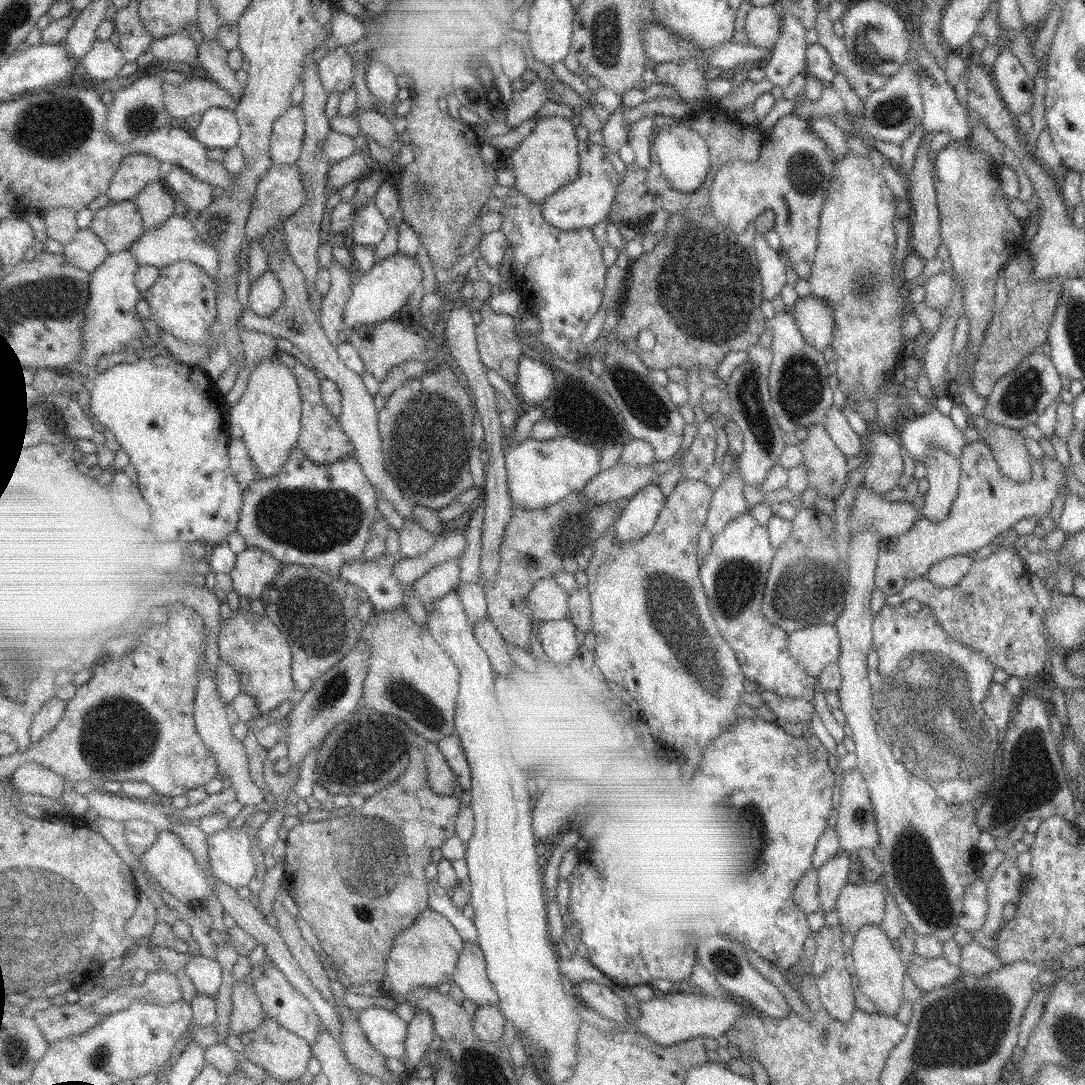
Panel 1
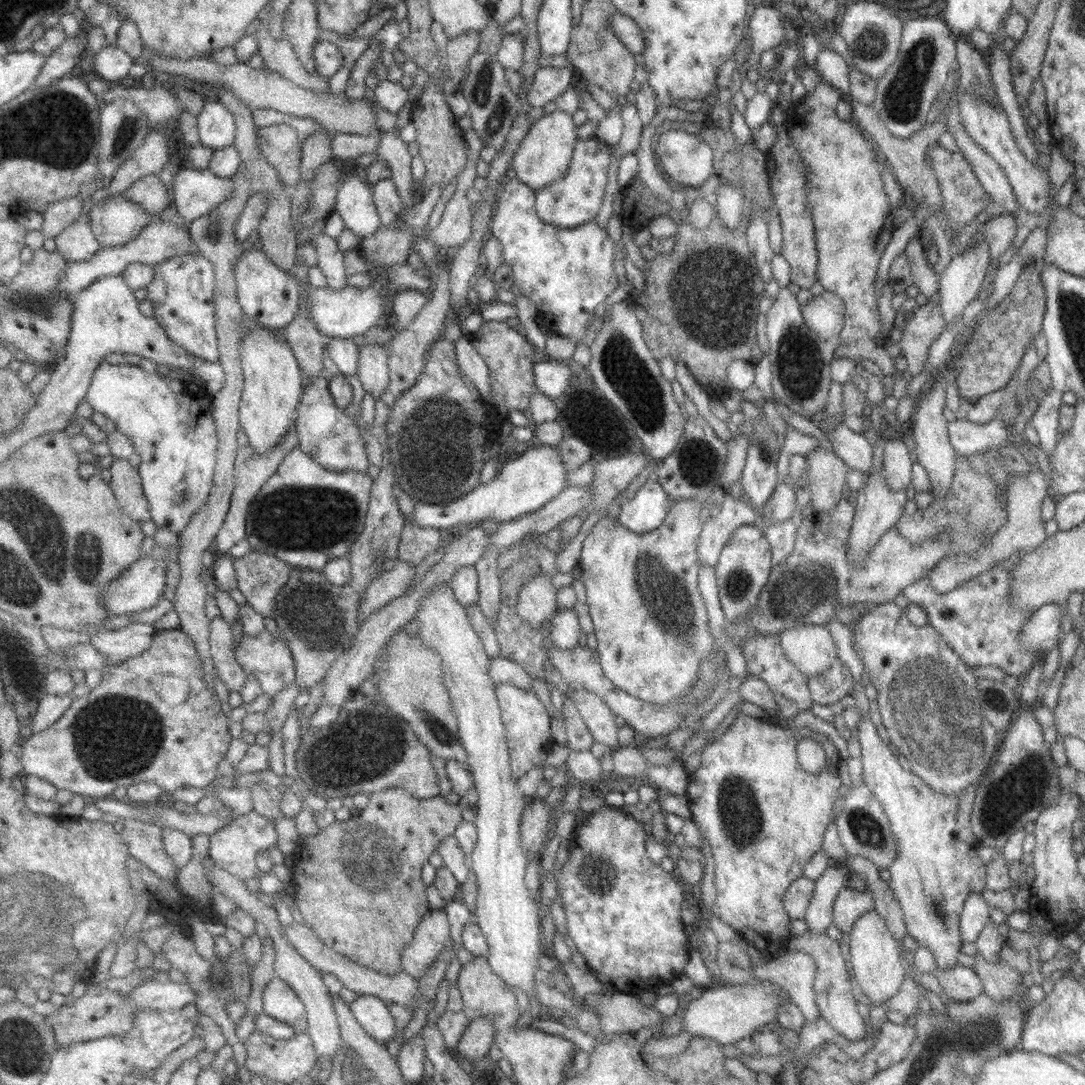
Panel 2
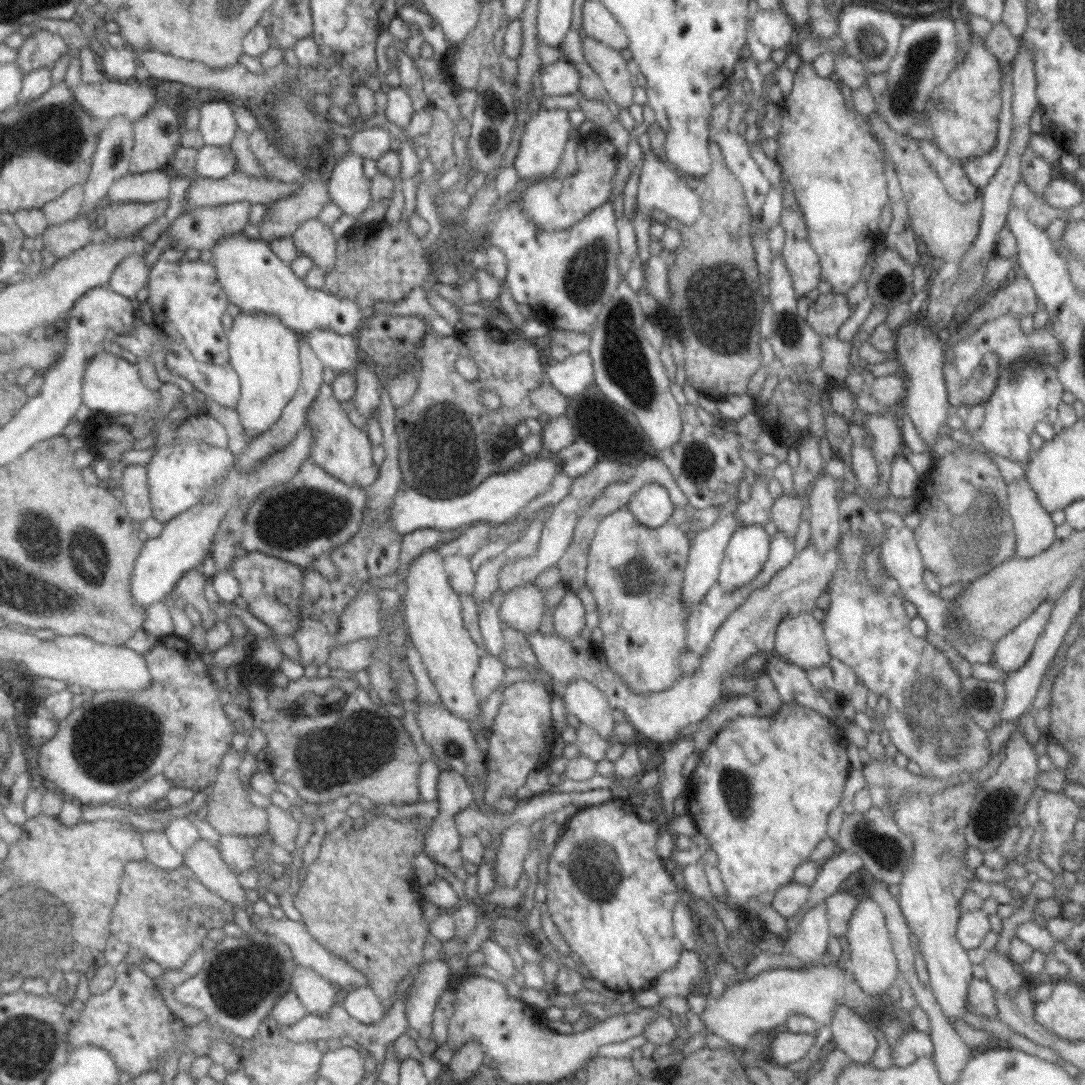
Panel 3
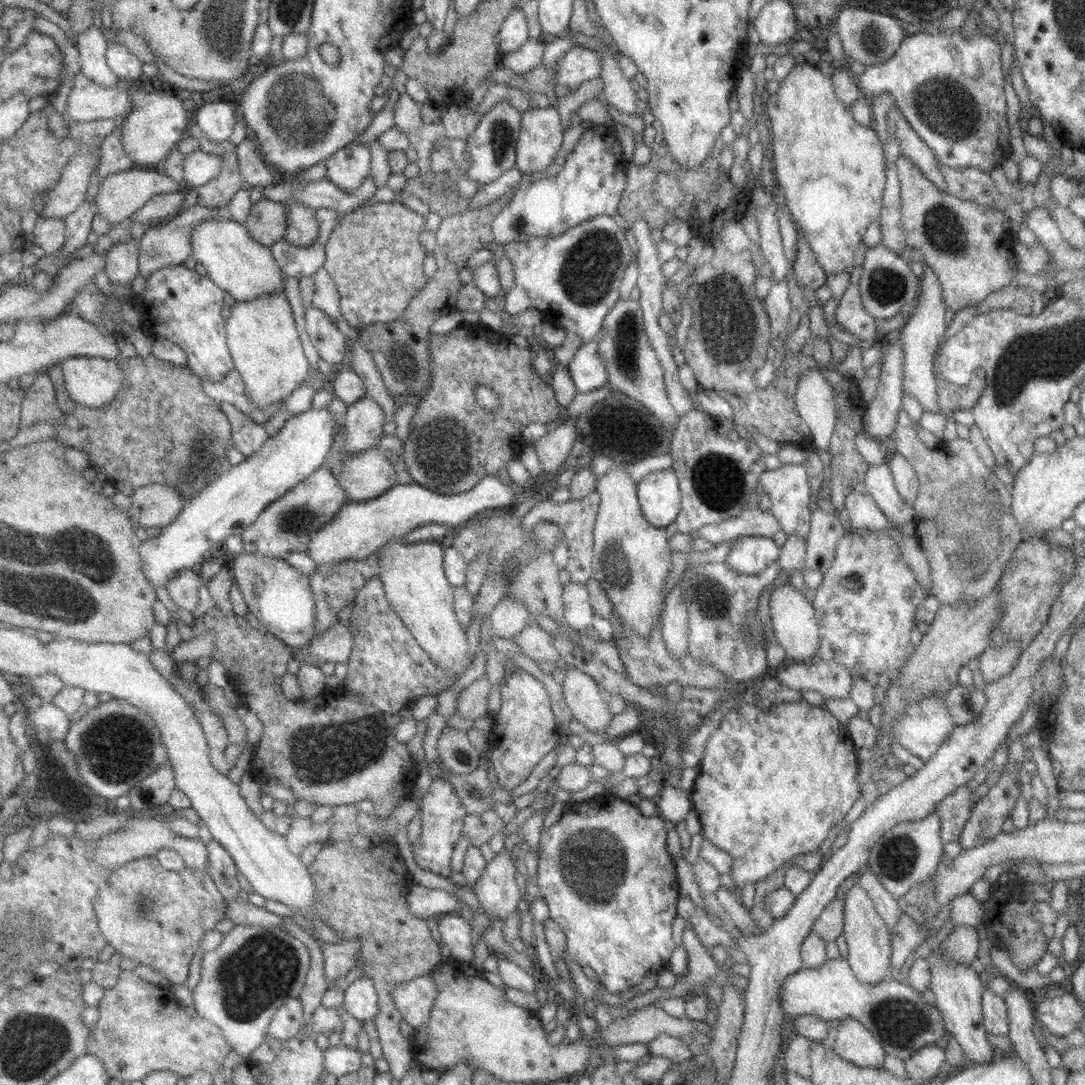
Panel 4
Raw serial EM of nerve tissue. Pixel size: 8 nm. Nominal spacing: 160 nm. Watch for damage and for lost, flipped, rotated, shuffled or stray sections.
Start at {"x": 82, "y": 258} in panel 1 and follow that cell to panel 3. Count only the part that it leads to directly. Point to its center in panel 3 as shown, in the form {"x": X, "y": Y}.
{"x": 62, "y": 240}

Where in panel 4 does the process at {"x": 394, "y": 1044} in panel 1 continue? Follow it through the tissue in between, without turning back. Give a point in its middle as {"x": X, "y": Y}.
{"x": 362, "y": 999}

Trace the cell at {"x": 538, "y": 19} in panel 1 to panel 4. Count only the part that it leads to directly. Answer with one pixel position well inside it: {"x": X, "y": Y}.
{"x": 557, "y": 4}

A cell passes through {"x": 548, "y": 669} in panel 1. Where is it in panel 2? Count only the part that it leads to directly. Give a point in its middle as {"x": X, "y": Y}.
{"x": 579, "y": 737}

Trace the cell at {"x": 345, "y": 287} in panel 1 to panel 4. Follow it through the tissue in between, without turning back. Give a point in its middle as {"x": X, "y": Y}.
{"x": 303, "y": 232}

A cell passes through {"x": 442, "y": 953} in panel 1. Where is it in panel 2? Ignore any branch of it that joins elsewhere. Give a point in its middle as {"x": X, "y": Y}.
{"x": 434, "y": 935}

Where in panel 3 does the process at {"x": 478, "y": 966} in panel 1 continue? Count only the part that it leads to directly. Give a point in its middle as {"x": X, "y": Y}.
{"x": 525, "y": 1052}

